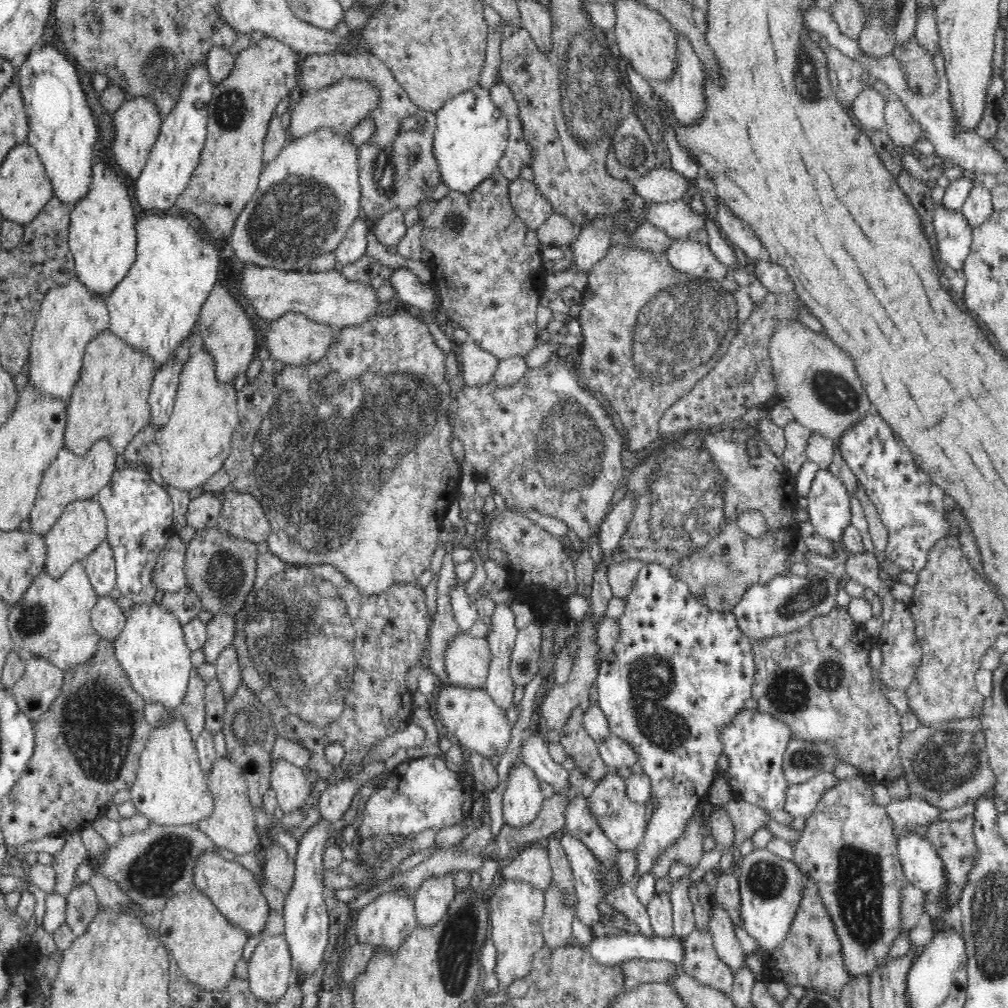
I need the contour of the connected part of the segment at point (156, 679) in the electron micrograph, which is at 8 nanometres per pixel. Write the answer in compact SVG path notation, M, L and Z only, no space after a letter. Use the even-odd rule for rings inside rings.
M156 602L136 603L130 610L124 610L125 622L119 635L113 640L116 659L132 683L132 688L144 699L144 702L161 702L164 708L176 708L183 701L189 683L192 651L186 645L183 626L176 615L170 613L162 604Z

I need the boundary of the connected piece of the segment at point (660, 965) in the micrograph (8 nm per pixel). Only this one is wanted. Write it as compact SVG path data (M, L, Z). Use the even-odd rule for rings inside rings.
M632 959L622 963L622 969L626 973L629 983L640 982L665 982L668 978L676 976L676 972L682 971L678 965L670 961L650 961L648 959Z

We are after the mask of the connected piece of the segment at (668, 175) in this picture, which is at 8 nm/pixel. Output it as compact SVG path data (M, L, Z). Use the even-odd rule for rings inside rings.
M661 166L629 183L635 186L635 196L641 198L646 205L681 200L690 190L690 182L682 174Z

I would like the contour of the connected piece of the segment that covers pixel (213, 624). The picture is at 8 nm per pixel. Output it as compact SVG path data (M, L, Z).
M228 613L213 614L206 628L207 637L202 649L205 660L215 665L218 652L232 643L235 635L235 616Z

